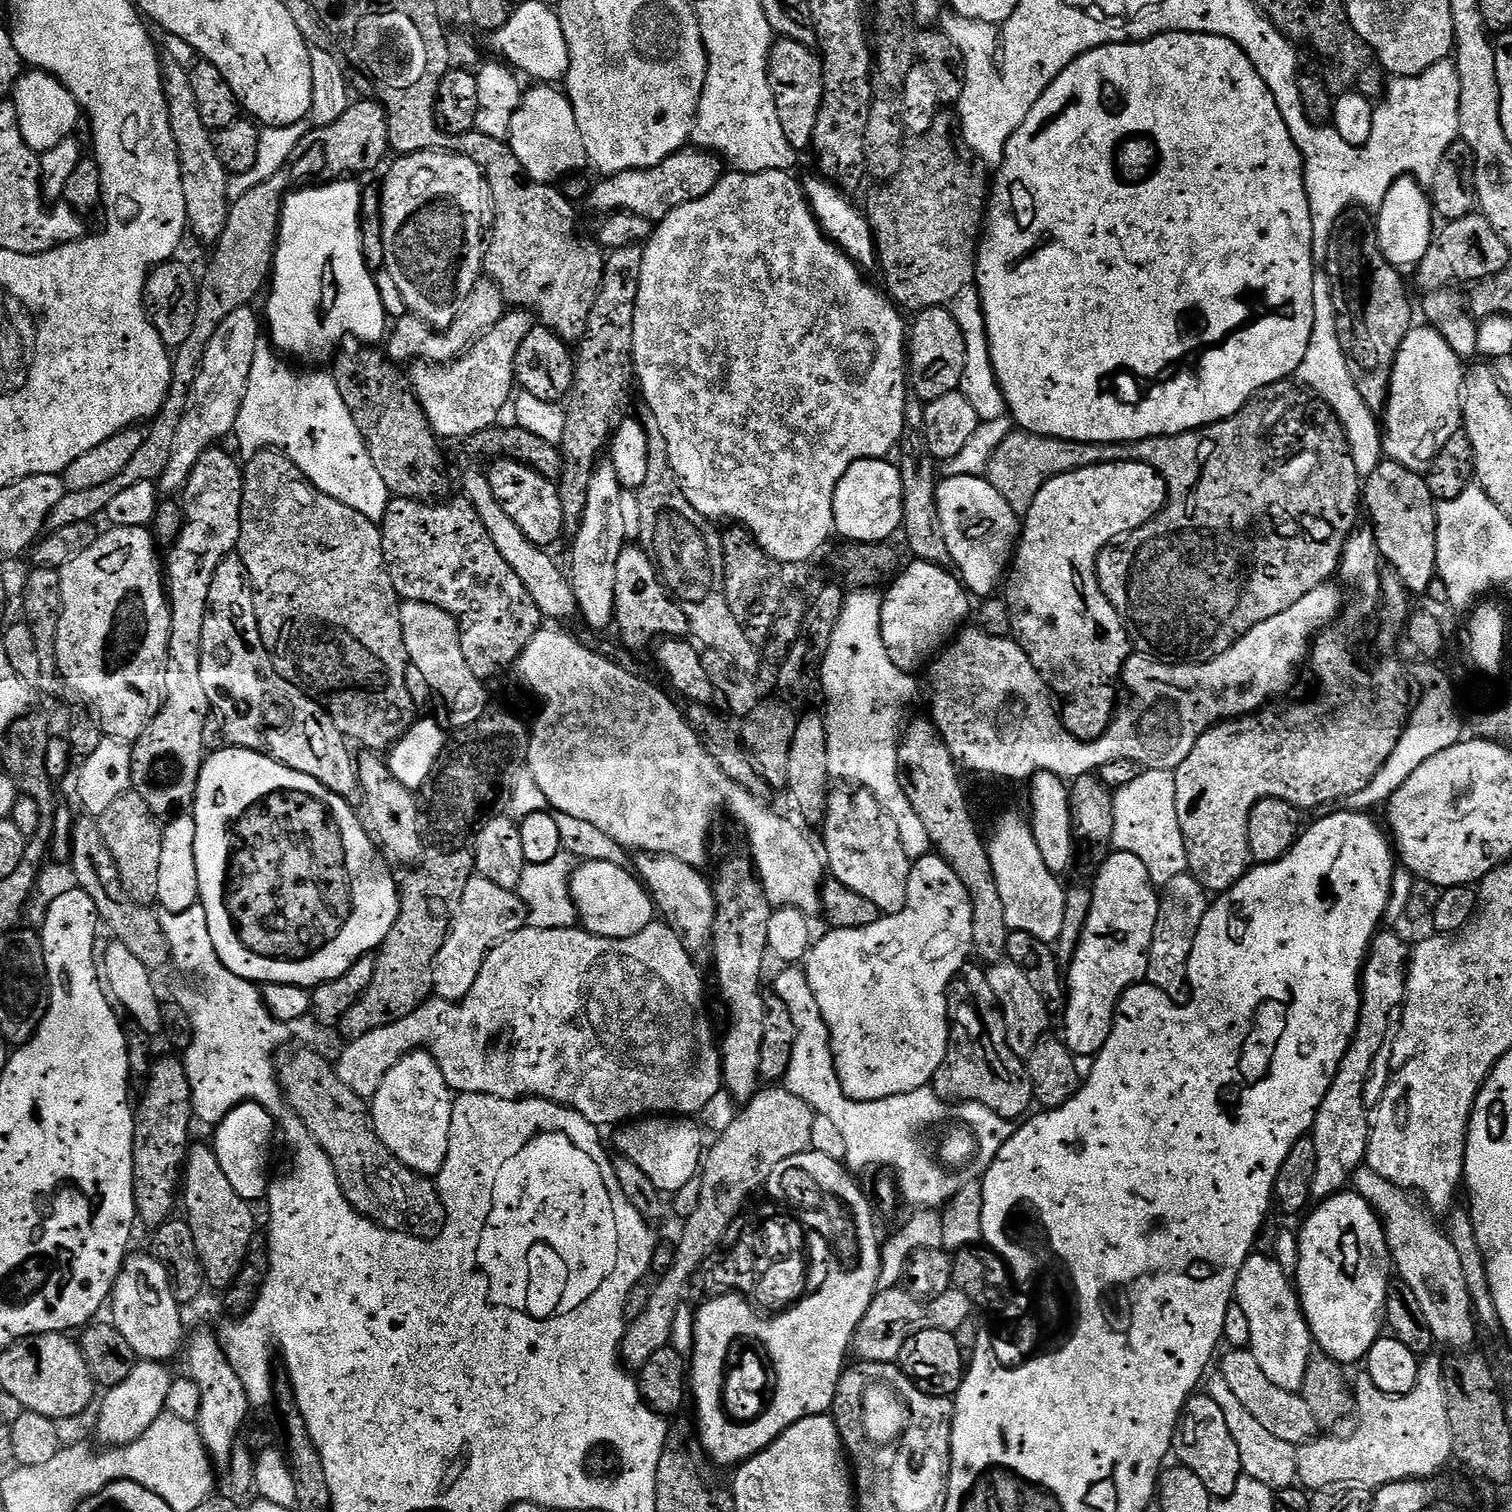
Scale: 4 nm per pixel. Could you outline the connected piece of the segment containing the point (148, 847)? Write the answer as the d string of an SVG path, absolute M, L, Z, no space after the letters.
M131 790L115 798L98 818L98 823L106 842L106 850L110 850L122 884L126 886L126 894L130 894L136 904L155 905L158 901L158 869L162 859L164 833L161 821L153 816L150 806L142 802L138 793Z

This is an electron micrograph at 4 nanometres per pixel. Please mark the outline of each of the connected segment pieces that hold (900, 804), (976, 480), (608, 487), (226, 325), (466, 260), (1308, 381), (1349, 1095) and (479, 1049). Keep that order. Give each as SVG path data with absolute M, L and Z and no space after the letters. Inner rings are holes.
M852 590L845 595L842 618L838 618L834 638L830 638L830 650L818 673L828 699L828 775L833 781L840 780L836 782L872 792L890 818L894 818L902 846L915 862L929 855L930 845L926 826L922 826L918 814L914 814L914 806L910 806L910 798L906 798L900 785L898 750L905 723L904 711L916 696L916 684L913 677L894 666L890 654L886 654L880 629L881 603L881 593L876 590Z
M954 476L951 477L950 483L952 483L952 524L950 520L947 538L952 564L960 567L959 579L973 597L991 597L995 593L992 591L999 584L1001 587L1009 571L1010 561L1013 559L1014 549L1022 531L1021 521L1016 512L1010 510L1010 502L1006 502L1006 498L1002 498L1002 494L998 494L998 490L994 490L994 486L984 476Z
M601 462L596 466L596 473L590 478L590 490L586 490L586 510L582 516L580 529L578 534L571 541L572 543L572 572L570 568L570 579L572 582L572 589L574 590L574 598L576 599L576 611L579 619L584 619L586 623L592 628L612 628L616 618L616 607L614 606L614 578L616 578L616 571L618 567L618 554L622 554L622 550L626 547L628 535L626 534L626 521L622 518L622 494L625 489L621 488L616 471L611 462Z
M249 306L234 310L234 314L229 314L222 326L214 330L214 338L210 338L210 346L206 346L206 358L202 358L200 373L194 382L192 403L178 426L169 465L158 481L163 495L179 493L188 483L189 475L202 454L221 443L222 438L229 437L236 429L242 398L246 398L250 366L254 366L254 350L258 350L262 343L262 320L256 317L254 309Z
M433 150L430 152L415 152L409 156L400 156L397 164L388 172L388 177L382 183L380 201L382 202L382 226L384 227L384 268L388 270L390 277L394 278L395 285L398 286L399 293L405 303L407 311L411 315L422 318L432 328L443 330L449 328L458 318L460 311L464 309L464 304L470 298L476 283L482 279L484 272L484 254L486 251L486 224L484 219L489 219L493 211L492 191L488 185L488 177L483 168L478 167L470 158L457 156L451 152L443 150Z
M1318 270L1314 274L1314 330L1310 334L1310 346L1306 346L1306 358L1294 374L1307 391L1317 395L1327 405L1329 413L1338 418L1344 427L1345 436L1352 448L1354 463L1361 474L1378 470L1380 461L1385 459L1382 428L1377 413L1366 406L1354 378L1350 378L1350 366L1346 366L1346 354L1342 354L1342 342L1338 342L1338 326L1334 298L1327 271ZM1377 422L1377 425L1376 425Z
M1381 931L1372 940L1371 946L1368 948L1368 958L1364 961L1364 970L1362 973L1362 987L1360 990L1360 1017L1358 1018L1358 1026L1356 1027L1356 1033L1354 1038L1350 1042L1350 1046L1346 1050L1346 1054L1342 1058L1342 1062L1338 1066L1338 1074L1334 1074L1334 1082L1330 1086L1330 1090L1326 1090L1326 1098L1322 1098L1322 1106L1318 1106L1318 1114L1316 1115L1316 1121L1312 1124L1312 1130L1310 1133L1310 1139L1314 1142L1314 1150L1318 1150L1318 1166L1314 1170L1314 1186L1312 1187L1312 1200L1316 1202L1323 1202L1329 1200L1331 1196L1335 1196L1337 1192L1345 1191L1349 1187L1350 1181L1357 1168L1361 1167L1365 1163L1368 1155L1368 1134L1370 1131L1370 1112L1364 1109L1364 1091L1368 1088L1368 1075L1372 1072L1372 1067L1376 1064L1376 1059L1380 1056L1380 1051L1385 1051L1386 1045L1390 1040L1390 1032L1388 1036L1388 1027L1393 1027L1394 1017L1397 1015L1398 1009L1404 1003L1404 989L1406 987L1406 969L1410 963L1410 948L1409 945L1404 945L1402 941L1396 936L1391 936L1390 933Z
M653 922L646 926L646 930L642 930L638 934L634 934L630 938L606 938L605 936L595 936L594 933L586 931L583 926L575 926L566 929L536 929L531 926L525 926L522 930L518 930L514 934L510 934L504 940L500 941L494 947L487 949L484 957L484 965L478 974L478 978L474 982L474 986L466 994L466 998L459 1002L451 1000L441 1000L439 998L430 998L418 1010L414 1010L414 1014L406 1014L406 1018L402 1018L398 1022L394 1022L390 1026L382 1026L378 1030L370 1030L370 1034L362 1034L362 1038L357 1040L349 1040L343 1046L344 1053L340 1056L340 1061L335 1061L334 1067L338 1078L342 1078L342 1082L346 1082L346 1086L350 1086L350 1090L354 1090L354 1094L371 1098L376 1095L378 1086L382 1086L384 1075L397 1064L403 1056L408 1056L411 1052L418 1052L425 1048L431 1052L436 1059L436 1064L442 1070L442 1074L446 1078L446 1086L451 1088L453 1093L459 1094L469 1092L470 1094L486 1094L494 1098L502 1098L503 1100L515 1100L517 1098L539 1098L542 1100L553 1100L554 1103L562 1105L564 1108L573 1108L578 1114L582 1114L591 1124L597 1126L605 1126L604 1124L612 1124L611 1126L620 1126L625 1122L635 1121L637 1118L648 1118L653 1114L679 1114L681 1117L688 1118L692 1112L700 1112L716 1095L721 1095L722 1085L724 1082L723 1070L720 1068L720 1045L718 1043L718 1032L712 1029L712 1020L708 1017L708 1004L704 1001L704 980L700 977L700 972L696 969L697 961L686 950L686 946L681 942L680 935L666 923Z

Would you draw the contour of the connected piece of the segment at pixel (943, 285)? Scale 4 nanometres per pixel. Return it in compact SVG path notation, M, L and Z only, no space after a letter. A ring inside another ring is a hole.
M937 116L934 126L930 126L925 136L915 137L907 145L900 173L879 187L868 200L866 215L876 243L878 269L884 275L883 287L887 295L901 309L909 308L912 314L951 305L961 290L973 287L976 253L986 223L986 201L990 195L990 169L976 157L976 151L960 135L957 117Z

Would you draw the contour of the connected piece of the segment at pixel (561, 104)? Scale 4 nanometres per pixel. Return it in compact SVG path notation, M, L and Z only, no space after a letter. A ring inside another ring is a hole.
M556 86L532 87L536 88L523 93L506 140L530 179L555 185L589 167L586 142L582 142L582 130L578 130L578 118L574 118L567 95Z

